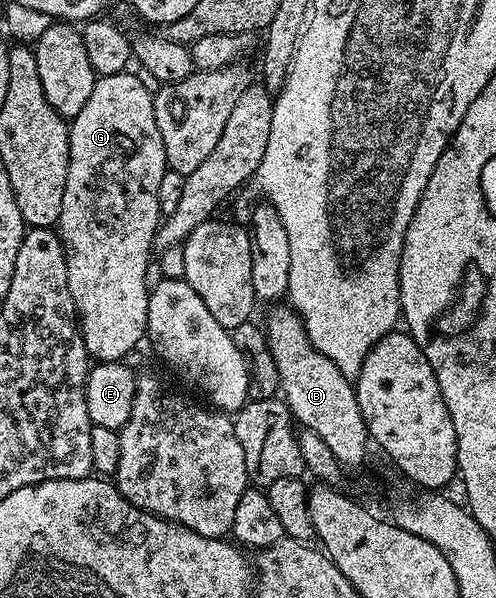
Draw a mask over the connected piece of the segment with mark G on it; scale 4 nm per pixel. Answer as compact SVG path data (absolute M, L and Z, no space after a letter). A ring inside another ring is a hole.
M97 85L93 89L93 93L89 97L89 101L85 101L85 109L81 109L81 113L77 113L75 119L70 120L69 130L71 133L71 140L69 141L69 177L65 181L65 198L61 201L61 217L57 224L57 234L61 242L63 242L63 250L67 257L67 276L69 277L69 293L73 297L75 302L75 313L77 316L77 322L79 329L83 333L83 340L85 341L85 349L88 356L92 360L101 363L118 363L128 358L127 354L138 345L139 342L144 342L147 334L147 296L149 294L149 282L147 283L147 266L152 266L153 255L151 259L151 251L155 247L155 233L159 230L161 222L161 212L159 209L159 202L157 201L157 188L161 186L161 177L165 177L165 173L169 170L167 166L167 158L165 157L165 145L161 141L161 129L157 129L157 117L155 116L155 100L152 92L146 91L143 87L103 87L103 85Z

